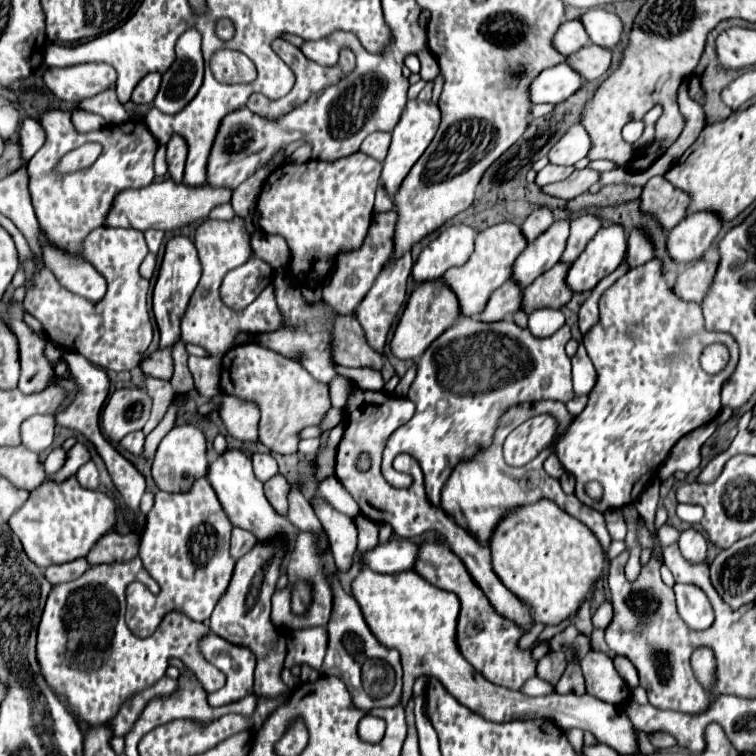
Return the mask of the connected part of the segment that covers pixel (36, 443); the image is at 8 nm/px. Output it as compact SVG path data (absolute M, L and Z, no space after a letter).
M32 416L28 418L20 432L22 432L22 446L28 448L30 452L44 452L52 444L54 436L54 416Z

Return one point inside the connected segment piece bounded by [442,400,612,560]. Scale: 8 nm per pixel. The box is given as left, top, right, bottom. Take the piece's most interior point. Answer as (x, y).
(479, 491)

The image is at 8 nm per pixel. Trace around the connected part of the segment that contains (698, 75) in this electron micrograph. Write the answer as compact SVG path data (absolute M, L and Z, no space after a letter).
M722 22L722 24L718 24L718 28L714 28L710 32L704 54L700 58L700 64L694 70L690 84L688 84L690 96L696 102L700 102L704 112L706 112L706 124L720 122L720 120L730 116L730 108L720 100L720 90L740 74L740 72L730 72L730 70L718 68L714 40L728 26L730 26L730 22Z

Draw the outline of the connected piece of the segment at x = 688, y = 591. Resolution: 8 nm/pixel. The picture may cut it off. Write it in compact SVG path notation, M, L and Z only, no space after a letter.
M674 584L674 592L676 592L678 614L682 616L682 620L690 628L704 630L714 622L712 604L700 586L696 586L696 584Z

